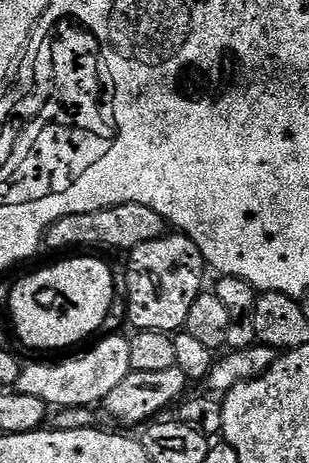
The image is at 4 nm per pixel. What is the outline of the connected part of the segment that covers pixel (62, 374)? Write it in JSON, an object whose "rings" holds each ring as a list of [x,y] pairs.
{"rings":[[[124,336],[106,337],[95,349],[90,349],[79,361],[62,361],[59,365],[26,365],[18,376],[17,392],[40,399],[48,407],[80,409],[98,407],[132,372],[130,342]]]}

